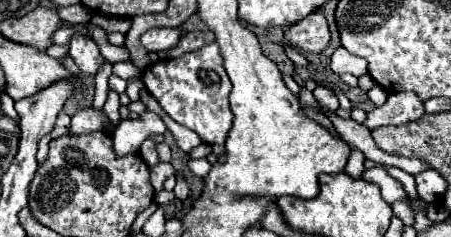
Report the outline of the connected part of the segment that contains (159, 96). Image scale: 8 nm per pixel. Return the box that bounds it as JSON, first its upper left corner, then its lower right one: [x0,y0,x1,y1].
[141,44,233,144]

